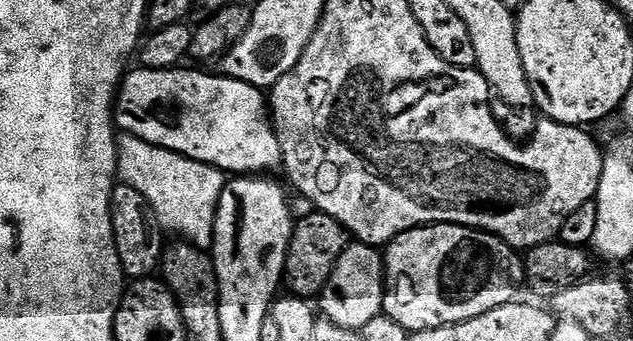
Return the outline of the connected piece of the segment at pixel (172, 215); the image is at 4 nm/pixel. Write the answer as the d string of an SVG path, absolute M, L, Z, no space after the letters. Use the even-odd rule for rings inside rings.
M121 135L116 142L116 170L123 183L134 186L156 212L165 233L172 232L201 250L213 247L216 211L224 193L225 173L209 164L154 146L137 136Z

